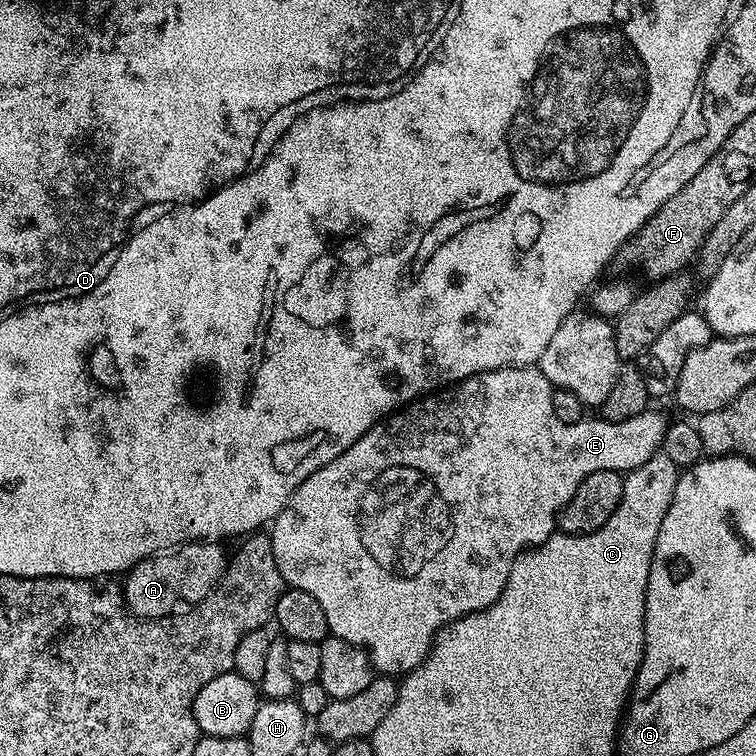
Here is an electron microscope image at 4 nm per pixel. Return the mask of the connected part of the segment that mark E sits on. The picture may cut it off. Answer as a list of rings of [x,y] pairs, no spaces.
[[[513,366],[477,372],[470,378],[422,396],[379,420],[366,434],[362,434],[362,438],[358,438],[358,442],[354,442],[354,446],[350,446],[326,466],[314,470],[310,478],[306,478],[306,482],[296,488],[288,505],[272,521],[270,535],[274,546],[274,562],[278,562],[278,570],[285,585],[311,594],[326,614],[329,633],[363,648],[372,659],[372,667],[377,673],[393,678],[407,676],[432,651],[440,629],[453,624],[458,618],[481,612],[491,606],[502,594],[517,556],[553,536],[558,528],[560,512],[568,505],[570,498],[574,498],[574,490],[578,490],[580,483],[590,478],[590,474],[597,470],[614,470],[627,474],[661,451],[666,420],[655,410],[626,418],[626,422],[585,418],[576,424],[567,424],[560,421],[558,414],[554,414],[552,390],[552,383],[540,373],[539,367]]]

